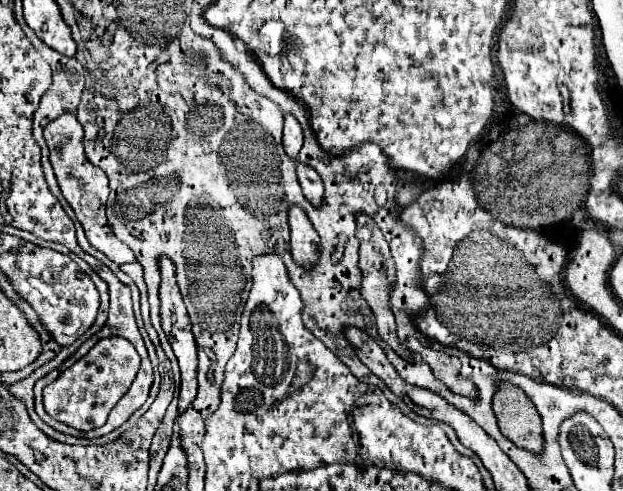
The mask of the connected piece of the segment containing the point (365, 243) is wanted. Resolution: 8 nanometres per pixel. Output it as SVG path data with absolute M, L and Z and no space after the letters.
M355 213L355 223L357 223L357 233L355 237L359 239L359 267L363 271L363 287L361 287L361 293L363 293L363 299L367 301L367 305L371 307L373 315L375 315L375 321L377 321L377 329L379 329L379 335L383 337L383 341L395 349L403 359L411 359L411 351L409 349L403 349L403 345L397 341L397 335L395 335L395 315L391 311L391 305L389 305L389 291L391 287L395 285L395 263L391 261L391 253L389 253L389 245L387 241L383 239L379 227L375 225L375 221L365 215L365 213Z

